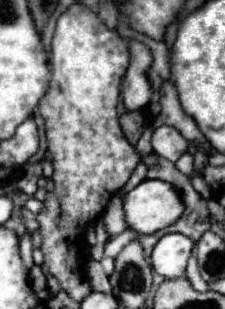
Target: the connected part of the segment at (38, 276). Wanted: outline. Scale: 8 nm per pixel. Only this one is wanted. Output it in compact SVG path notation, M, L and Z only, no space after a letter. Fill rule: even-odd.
M34 265L31 269L31 282L30 285L35 291L47 288L47 279L40 266Z

